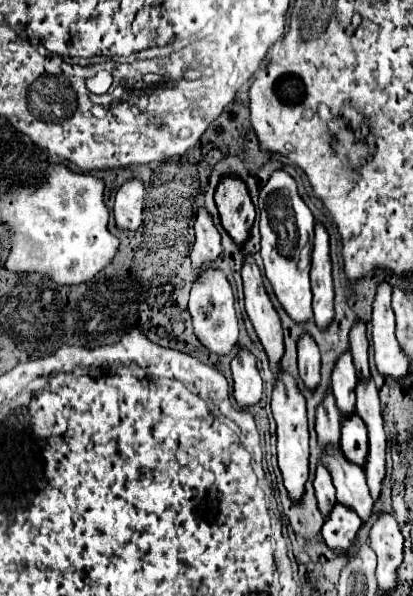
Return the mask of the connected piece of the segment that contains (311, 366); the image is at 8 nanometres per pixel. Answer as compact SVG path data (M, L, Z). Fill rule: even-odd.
M306 333L298 339L298 371L306 387L314 389L320 381L320 351L314 339Z

